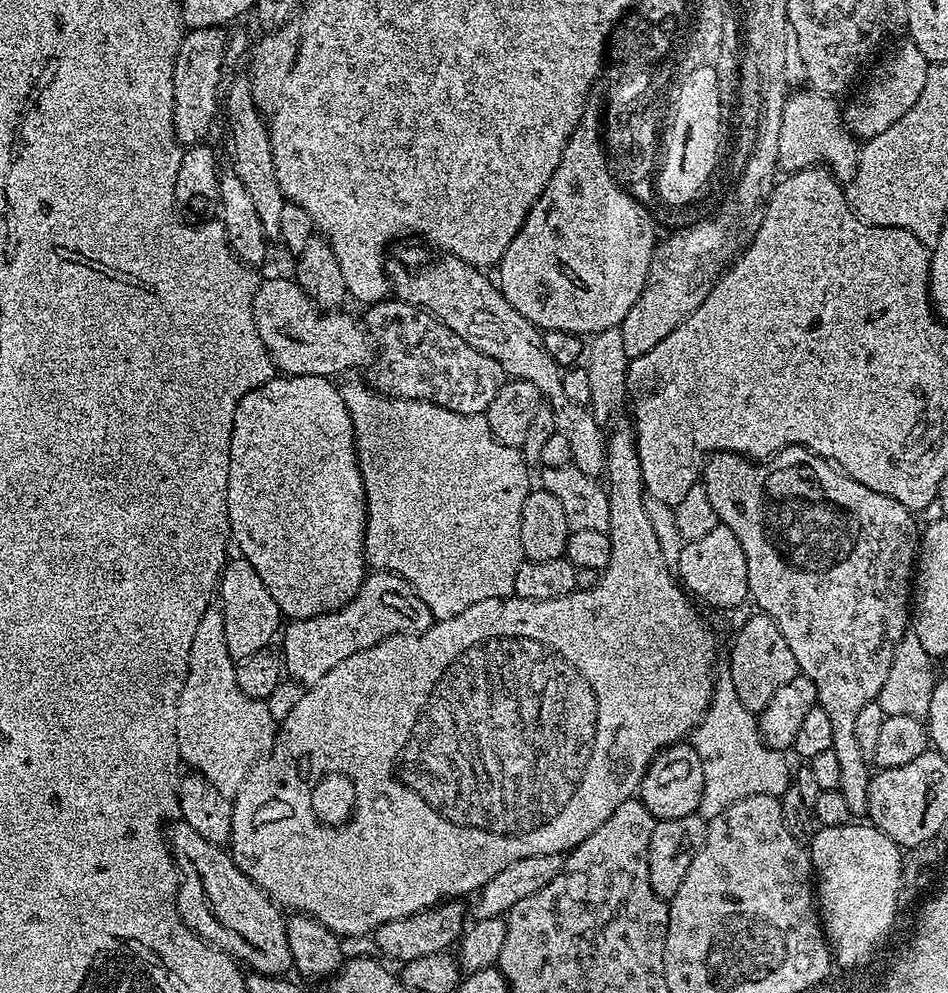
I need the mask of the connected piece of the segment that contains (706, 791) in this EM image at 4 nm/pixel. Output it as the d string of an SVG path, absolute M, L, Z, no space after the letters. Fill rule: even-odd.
M731 671L715 673L712 701L708 703L704 719L692 729L690 744L696 750L696 758L704 775L704 786L698 801L701 813L721 812L738 800L763 792L767 796L780 798L789 791L785 753L764 743L757 717L740 701L738 690L734 690Z

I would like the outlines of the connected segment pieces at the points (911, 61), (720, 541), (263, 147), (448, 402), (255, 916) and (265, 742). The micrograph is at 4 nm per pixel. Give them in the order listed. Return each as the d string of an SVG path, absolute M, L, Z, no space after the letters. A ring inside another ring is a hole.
M912 39L897 46L892 64L880 67L868 80L864 93L856 100L856 105L846 112L846 127L853 137L867 142L890 130L898 118L902 118L918 102L922 86L926 86L930 61L918 50ZM861 136L861 137L860 137Z
M722 523L710 530L706 538L687 541L674 568L678 573L679 583L697 601L705 600L716 608L736 608L744 599L749 599L748 559L742 550L742 542L734 534L734 530Z
M247 75L240 76L232 84L232 93L227 93L226 108L228 104L228 128L232 131L232 160L238 178L250 193L254 201L254 210L260 208L258 214L264 212L262 220L272 220L272 212L276 208L283 208L286 197L282 186L278 182L278 174L274 168L274 150L272 149L272 134L269 121L264 113L254 106L252 81Z
M389 298L377 304L367 305L365 312L368 313L362 316L363 323L378 345L378 355L367 369L369 372L366 380L377 392L392 396L396 400L428 400L446 410L454 410L467 416L487 413L490 402L494 402L494 394L502 390L506 379L504 368L499 362L470 346L468 340L458 338L454 330L447 328L425 308Z
M182 818L167 829L166 839L178 873L176 911L184 925L241 965L249 964L253 973L283 977L287 973L284 971L293 967L292 955L290 942L286 942L285 913L272 897L239 868L221 845L206 842Z
M210 606L194 630L194 642L188 651L188 673L182 686L182 694L176 707L176 737L181 761L192 768L197 768L204 775L203 783L218 790L223 796L232 798L239 792L245 780L249 779L258 761L271 749L276 739L278 722L270 714L264 700L255 700L242 694L236 677L236 664L226 646L224 633L224 610L219 606Z

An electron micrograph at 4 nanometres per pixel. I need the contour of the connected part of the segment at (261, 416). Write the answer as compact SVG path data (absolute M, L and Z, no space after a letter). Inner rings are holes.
M277 375L266 383L250 390L238 402L232 423L232 441L228 451L228 527L231 539L240 547L239 555L258 570L258 578L266 582L266 590L274 598L285 617L294 620L314 618L323 612L333 612L349 604L358 594L366 575L366 555L364 553L364 531L368 521L368 511L364 501L364 478L356 453L356 435L352 429L352 418L346 408L343 391L335 388L326 376L285 376Z

